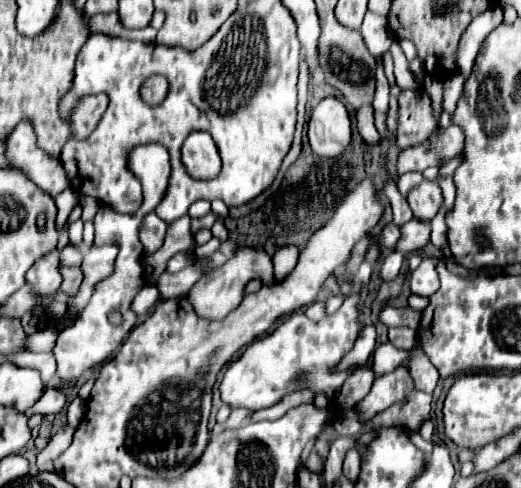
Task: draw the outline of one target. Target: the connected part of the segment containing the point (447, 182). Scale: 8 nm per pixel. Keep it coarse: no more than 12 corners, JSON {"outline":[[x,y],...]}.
{"outline":[[437,177],[445,191],[445,207],[451,209],[455,201],[453,177]]}

